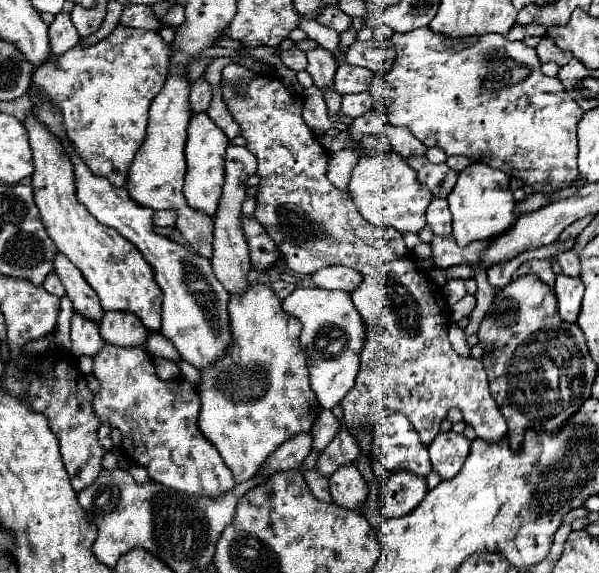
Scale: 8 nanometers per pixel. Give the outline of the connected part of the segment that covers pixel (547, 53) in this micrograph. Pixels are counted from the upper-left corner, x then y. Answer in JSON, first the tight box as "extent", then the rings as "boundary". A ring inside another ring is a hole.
{"extent":[537,37,573,65],"boundary":[[[543,37],[541,43],[537,45],[537,57],[539,57],[541,63],[553,61],[553,63],[557,63],[557,65],[567,65],[567,63],[573,59],[573,53],[571,53],[571,51],[561,51],[561,49],[553,43],[553,39]]]}

